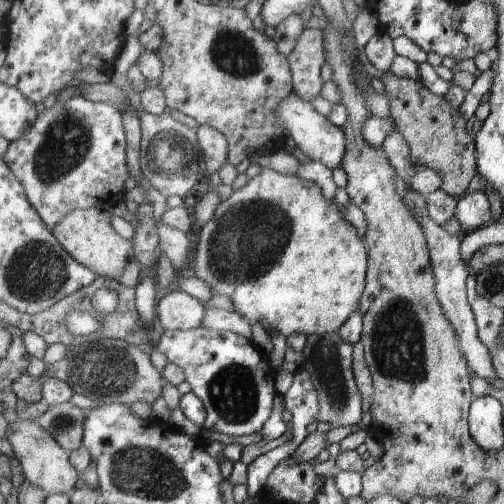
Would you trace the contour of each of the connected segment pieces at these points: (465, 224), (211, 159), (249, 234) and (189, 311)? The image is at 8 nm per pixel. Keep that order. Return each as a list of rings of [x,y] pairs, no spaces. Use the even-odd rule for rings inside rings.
[[[475,191],[457,200],[454,221],[462,230],[480,229],[492,220],[490,202],[485,191]]]
[[[200,125],[195,133],[199,147],[203,152],[206,172],[212,176],[214,172],[219,172],[227,162],[228,141],[224,134],[208,125]]]
[[[261,167],[258,175],[251,178],[242,188],[235,190],[227,200],[220,201],[215,208],[214,216],[205,222],[200,229],[200,240],[196,247],[196,256],[191,263],[188,272],[207,282],[213,294],[224,294],[230,298],[236,312],[249,320],[251,326],[256,322],[262,324],[262,328],[270,333],[323,335],[337,332],[348,320],[348,317],[359,310],[360,297],[365,289],[365,276],[367,273],[367,260],[369,257],[367,245],[362,240],[359,230],[348,222],[343,215],[340,206],[333,200],[328,200],[322,195],[320,186],[312,181],[301,179],[297,175],[285,175],[278,171]]]
[[[172,288],[156,303],[155,315],[165,331],[187,331],[202,326],[205,310],[197,298]]]

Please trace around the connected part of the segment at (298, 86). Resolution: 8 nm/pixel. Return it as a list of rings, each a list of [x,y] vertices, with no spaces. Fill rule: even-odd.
[[[305,28],[287,59],[294,92],[311,102],[320,95],[324,83],[321,77],[321,68],[326,62],[323,30]]]

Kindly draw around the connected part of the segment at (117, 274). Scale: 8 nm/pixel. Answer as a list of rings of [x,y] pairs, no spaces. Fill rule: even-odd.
[[[109,208],[76,209],[68,213],[56,226],[51,228],[58,244],[82,266],[108,280],[119,282],[127,287],[138,286],[143,268],[135,258],[133,242],[121,237],[110,223]]]

